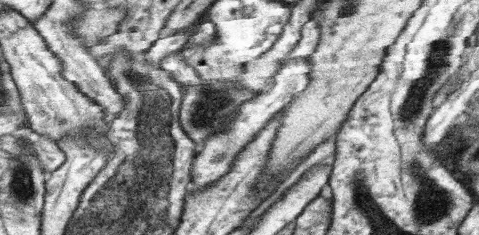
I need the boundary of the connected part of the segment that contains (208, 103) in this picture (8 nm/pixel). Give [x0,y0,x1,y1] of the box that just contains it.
[180,79,260,155]

